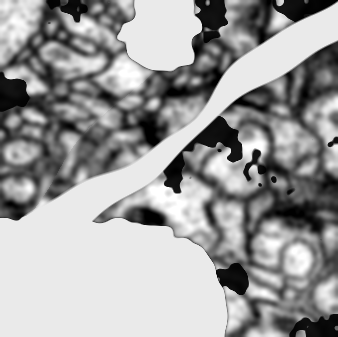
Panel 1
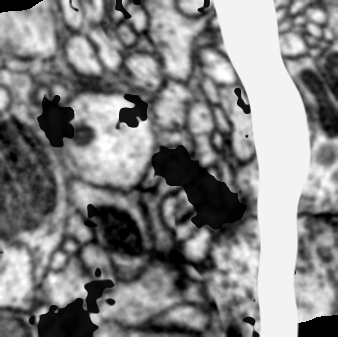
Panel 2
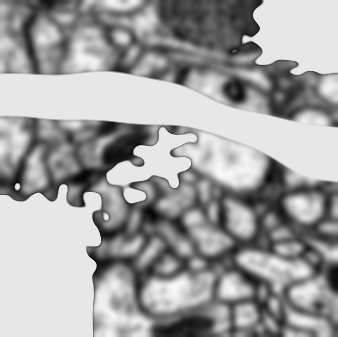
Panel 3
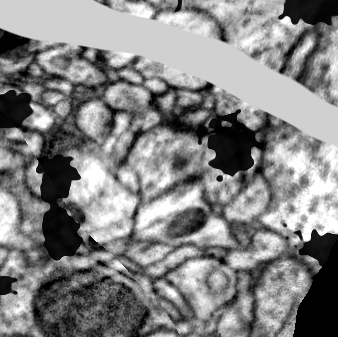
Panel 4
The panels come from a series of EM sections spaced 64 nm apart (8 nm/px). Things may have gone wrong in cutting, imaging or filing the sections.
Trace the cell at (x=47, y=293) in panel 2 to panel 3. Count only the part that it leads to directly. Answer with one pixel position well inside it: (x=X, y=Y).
(x=91, y=57)

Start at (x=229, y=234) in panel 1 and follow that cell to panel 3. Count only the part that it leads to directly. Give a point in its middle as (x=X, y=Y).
(x=152, y=62)

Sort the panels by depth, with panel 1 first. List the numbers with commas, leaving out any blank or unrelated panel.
1, 4, 3, 2

